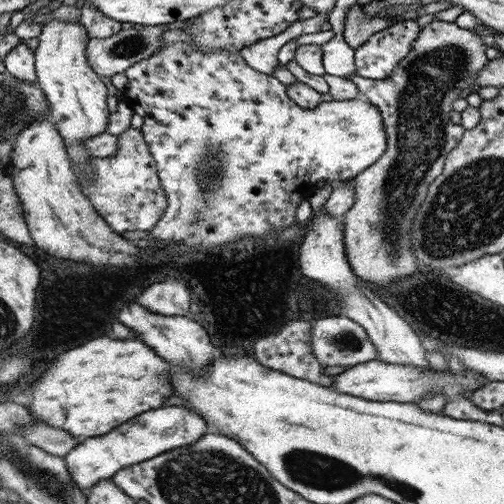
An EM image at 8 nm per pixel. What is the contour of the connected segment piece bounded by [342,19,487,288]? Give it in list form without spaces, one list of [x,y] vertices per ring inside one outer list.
[[[435,19],[420,28],[417,38],[411,44],[411,50],[399,60],[387,78],[373,80],[357,74],[348,75],[348,79],[358,90],[358,97],[379,109],[386,138],[383,154],[353,179],[349,179],[351,190],[355,191],[355,200],[343,214],[345,228],[342,232],[347,262],[352,274],[364,285],[369,284],[371,288],[389,286],[397,278],[407,278],[418,272],[419,262],[411,254],[411,224],[423,203],[428,187],[441,173],[447,153],[465,131],[460,124],[451,123],[448,114],[451,111],[451,102],[463,96],[475,84],[475,73],[479,73],[487,62],[486,47],[487,44],[473,32],[459,28],[453,22]]]

